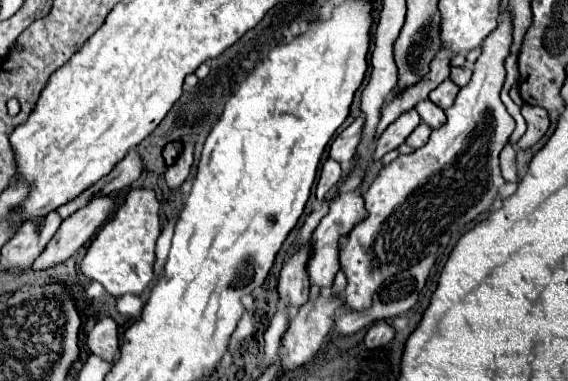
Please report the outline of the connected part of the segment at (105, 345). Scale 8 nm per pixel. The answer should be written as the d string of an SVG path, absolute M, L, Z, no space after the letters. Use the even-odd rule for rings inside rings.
M100 317L98 323L88 333L88 347L94 355L100 355L104 361L114 361L118 353L118 325L112 317Z

